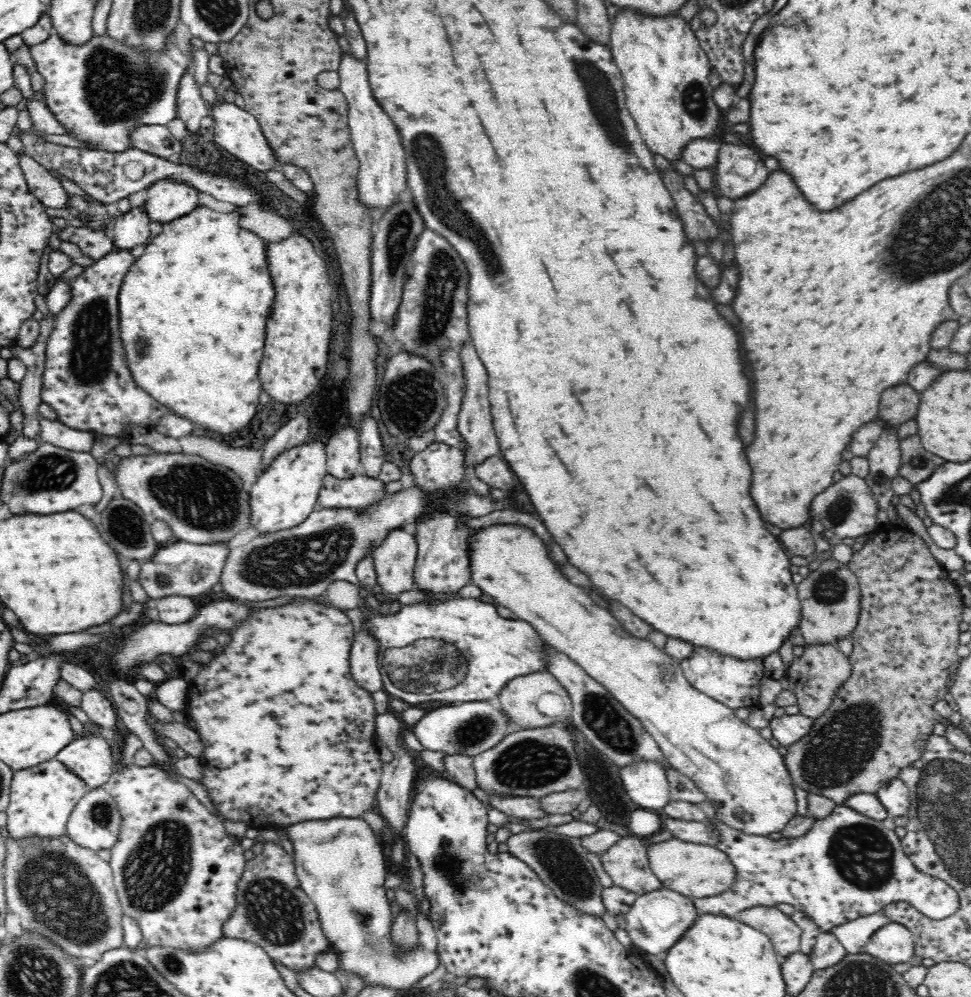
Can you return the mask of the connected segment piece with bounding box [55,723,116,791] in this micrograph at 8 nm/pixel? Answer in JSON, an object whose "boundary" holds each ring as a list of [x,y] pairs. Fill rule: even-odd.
{"boundary":[[[88,724],[92,731],[89,737],[78,738],[56,754],[55,759],[85,784],[88,791],[102,788],[110,780],[115,760],[108,748],[110,735],[101,732],[100,728]]]}

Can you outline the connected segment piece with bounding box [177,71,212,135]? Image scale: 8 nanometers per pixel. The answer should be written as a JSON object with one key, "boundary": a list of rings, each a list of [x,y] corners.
{"boundary":[[[188,71],[184,74],[177,94],[177,118],[186,125],[190,135],[198,135],[202,127],[202,120],[210,114],[209,105],[202,98],[200,88]]]}

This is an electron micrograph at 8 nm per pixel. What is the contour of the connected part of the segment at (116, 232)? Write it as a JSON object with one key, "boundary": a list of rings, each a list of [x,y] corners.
{"boundary":[[[143,206],[117,216],[109,235],[116,251],[132,251],[141,245],[146,246],[150,238],[150,219]]]}

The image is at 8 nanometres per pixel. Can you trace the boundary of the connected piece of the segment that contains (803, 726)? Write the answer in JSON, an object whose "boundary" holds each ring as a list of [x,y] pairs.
{"boundary":[[[800,713],[791,716],[784,715],[782,718],[773,718],[769,721],[774,743],[786,747],[792,746],[801,738],[806,737],[814,724],[812,719],[802,716]]]}

